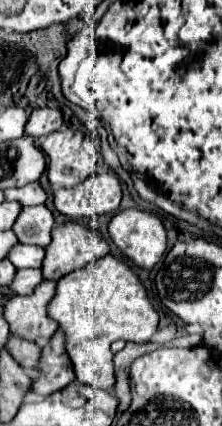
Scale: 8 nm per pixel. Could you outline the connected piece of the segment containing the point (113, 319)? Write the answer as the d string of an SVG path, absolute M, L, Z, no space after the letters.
M111 254L57 280L55 296L47 306L47 316L53 318L65 334L65 350L77 380L103 390L113 390L115 384L109 344L115 340L133 340L129 334L131 330L143 330L145 342L149 342L159 324L159 314L151 306L137 274L121 258Z

